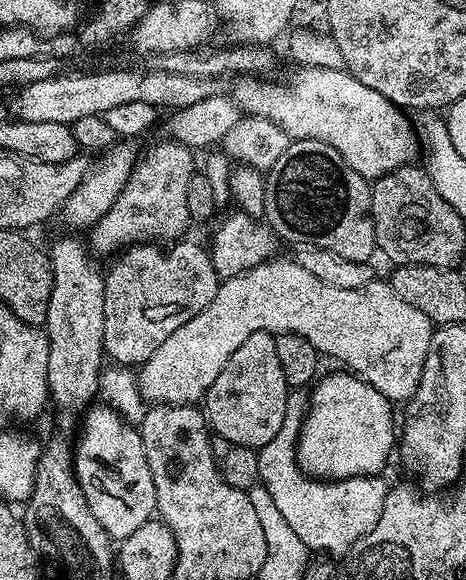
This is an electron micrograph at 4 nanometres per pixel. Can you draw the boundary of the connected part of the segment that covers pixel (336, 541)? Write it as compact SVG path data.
M301 389L290 390L280 432L258 451L258 480L268 496L272 496L284 520L288 520L292 532L304 540L307 551L323 550L326 556L345 556L365 534L376 528L376 520L384 512L388 482L382 476L319 480L302 471L298 467L298 434L306 418L307 405L307 395Z

